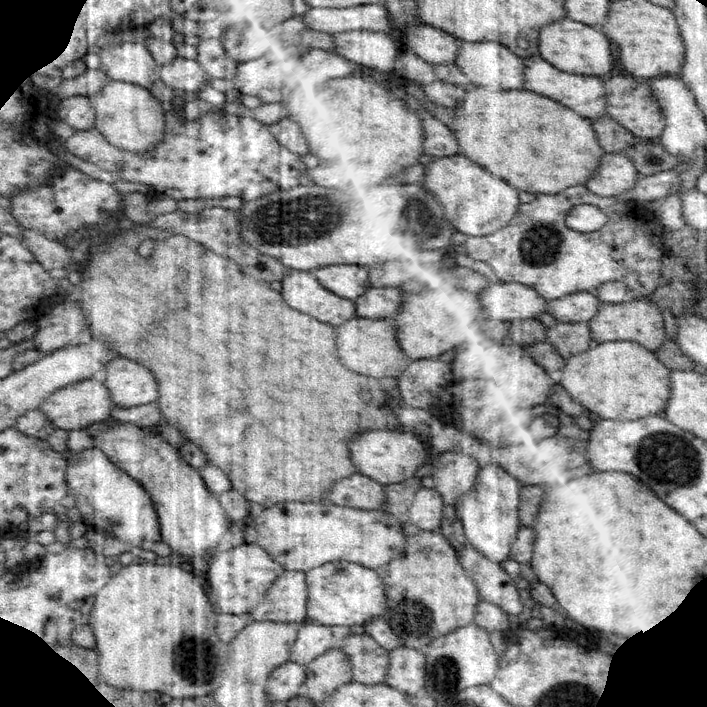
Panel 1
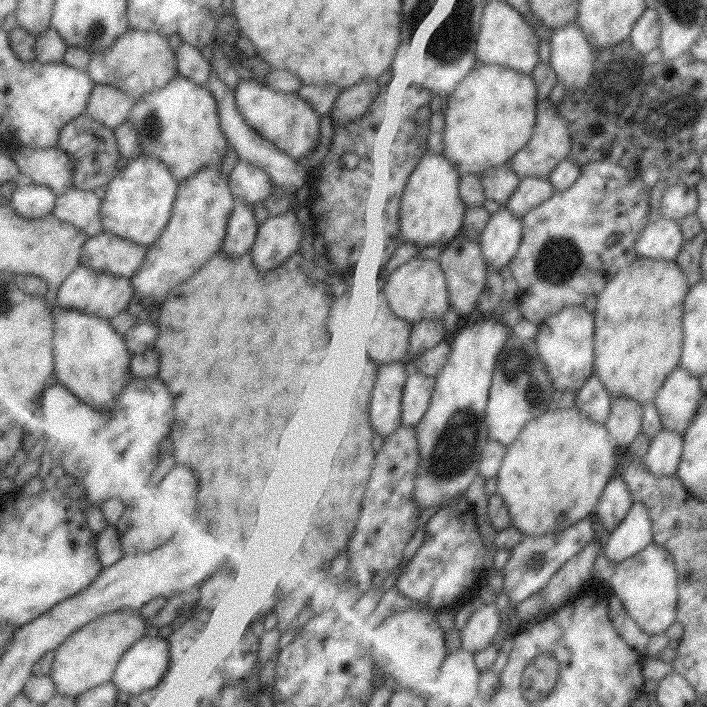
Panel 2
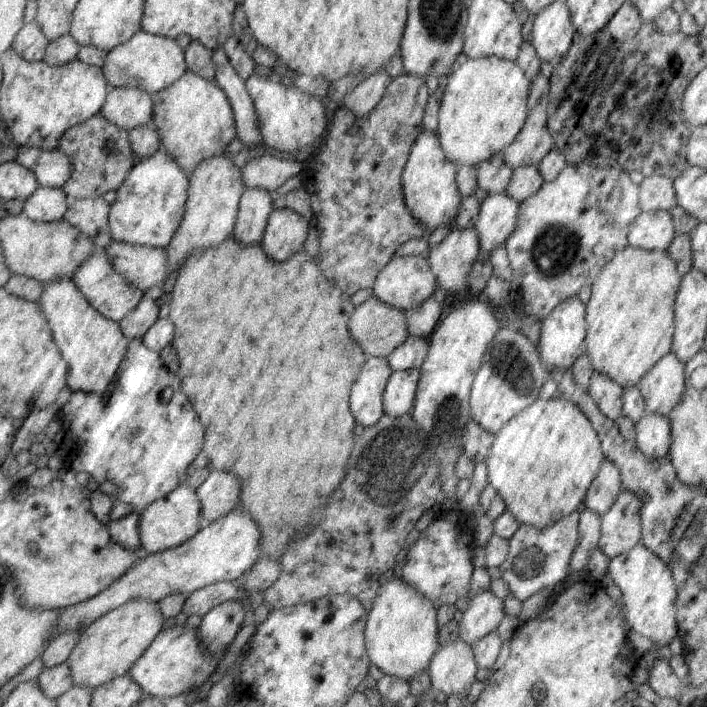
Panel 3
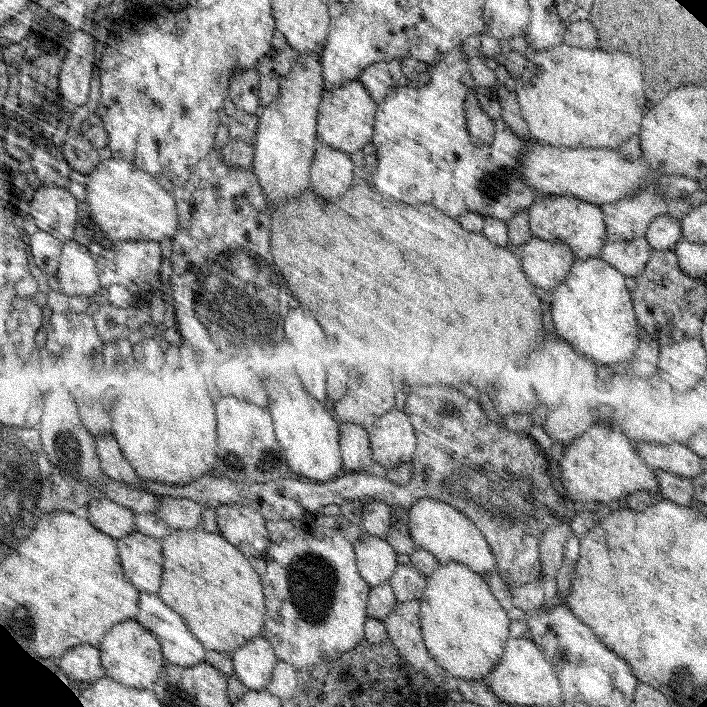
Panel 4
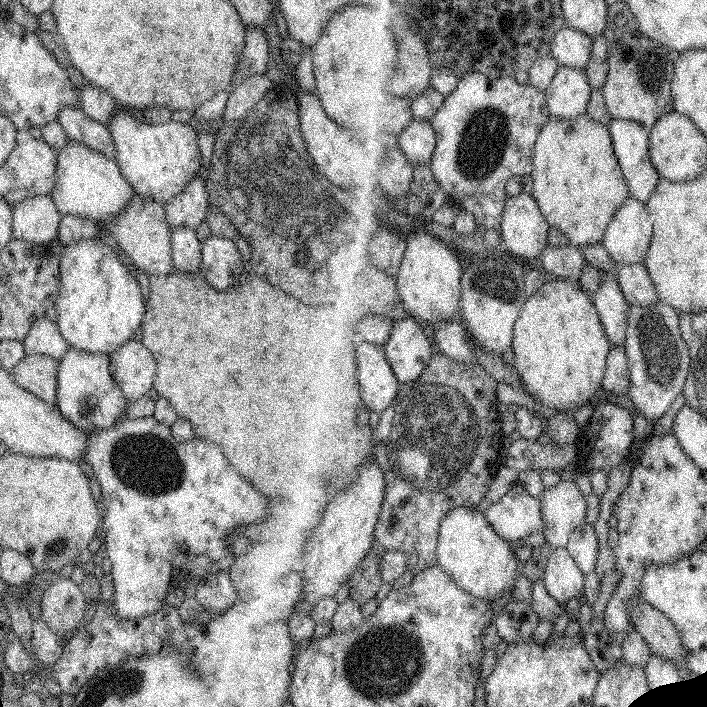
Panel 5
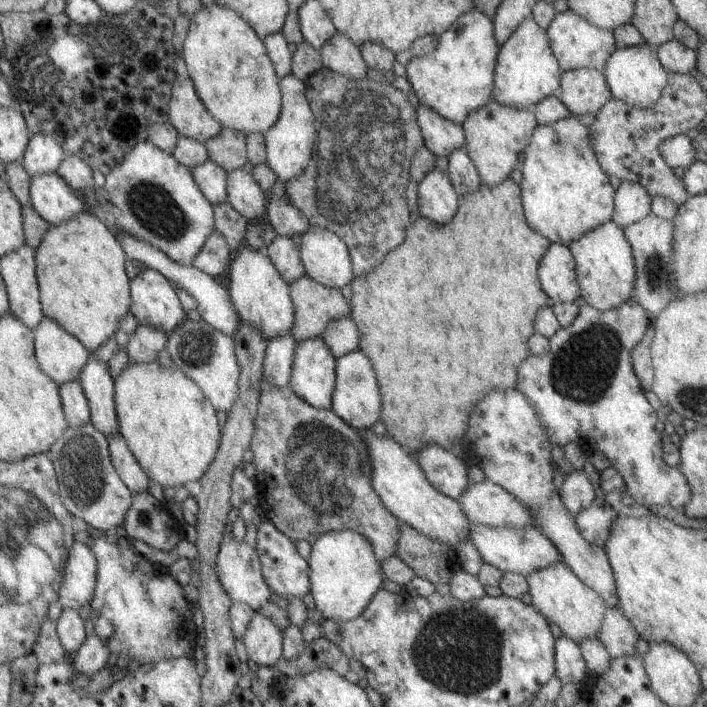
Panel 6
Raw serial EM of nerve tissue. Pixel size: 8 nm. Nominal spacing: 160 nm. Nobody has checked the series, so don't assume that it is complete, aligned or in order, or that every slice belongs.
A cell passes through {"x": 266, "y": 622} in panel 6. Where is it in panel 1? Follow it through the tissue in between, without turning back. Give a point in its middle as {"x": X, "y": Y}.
{"x": 130, "y": 62}

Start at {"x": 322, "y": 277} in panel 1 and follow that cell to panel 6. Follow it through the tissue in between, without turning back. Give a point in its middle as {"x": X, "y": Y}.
{"x": 313, "y": 377}

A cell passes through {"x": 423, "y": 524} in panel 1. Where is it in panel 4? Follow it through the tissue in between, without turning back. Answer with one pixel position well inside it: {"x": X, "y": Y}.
{"x": 571, "y": 418}

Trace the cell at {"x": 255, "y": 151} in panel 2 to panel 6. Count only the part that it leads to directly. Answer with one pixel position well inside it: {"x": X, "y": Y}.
{"x": 517, "y": 5}

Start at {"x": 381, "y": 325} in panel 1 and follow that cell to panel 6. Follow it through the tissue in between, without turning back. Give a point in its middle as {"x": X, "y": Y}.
{"x": 315, "y": 305}

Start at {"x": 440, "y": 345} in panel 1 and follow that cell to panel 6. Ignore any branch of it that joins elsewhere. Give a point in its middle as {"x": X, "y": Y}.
{"x": 326, "y": 259}

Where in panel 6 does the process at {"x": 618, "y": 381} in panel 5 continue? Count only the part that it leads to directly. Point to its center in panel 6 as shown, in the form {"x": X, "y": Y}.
{"x": 125, "y": 464}

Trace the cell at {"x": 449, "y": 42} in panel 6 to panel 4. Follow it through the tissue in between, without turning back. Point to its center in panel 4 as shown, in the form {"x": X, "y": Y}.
{"x": 600, "y": 463}

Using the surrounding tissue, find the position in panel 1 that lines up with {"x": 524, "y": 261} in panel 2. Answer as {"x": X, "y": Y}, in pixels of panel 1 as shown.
{"x": 527, "y": 279}

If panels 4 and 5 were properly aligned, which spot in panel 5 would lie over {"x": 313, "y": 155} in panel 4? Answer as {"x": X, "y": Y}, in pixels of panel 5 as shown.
{"x": 305, "y": 541}

